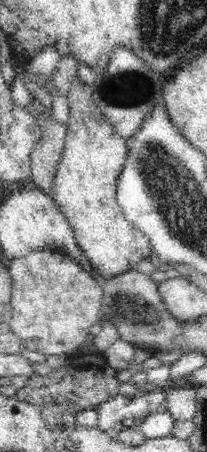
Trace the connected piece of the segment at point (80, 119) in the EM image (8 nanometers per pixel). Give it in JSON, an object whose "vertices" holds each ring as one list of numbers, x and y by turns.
{"vertices":[[78,76,70,84,66,142,51,184,51,197,67,217,85,257,101,275,111,278,135,270,140,260,149,260,152,249,149,239,133,228,117,203,117,178,125,162,127,141,95,109,92,90,93,86]]}

